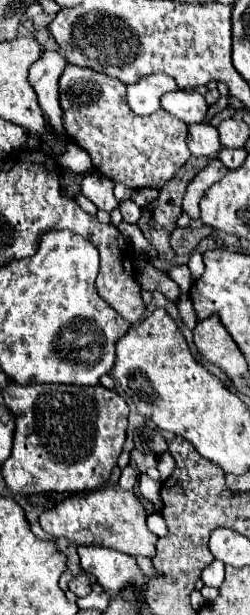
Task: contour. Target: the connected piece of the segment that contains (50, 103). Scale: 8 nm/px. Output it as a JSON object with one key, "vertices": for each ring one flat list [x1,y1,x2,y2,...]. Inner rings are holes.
{"vertices":[[43,51,43,55,29,69,29,83,37,93,39,107,49,117,49,123,59,135,65,135,61,127,61,109,59,109,59,77,67,61,61,53]]}

